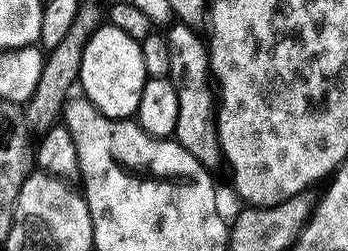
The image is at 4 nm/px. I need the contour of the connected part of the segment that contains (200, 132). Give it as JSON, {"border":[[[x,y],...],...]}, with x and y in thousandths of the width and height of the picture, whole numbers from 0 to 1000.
{"border":[[[514,84],[497,88],[497,108],[477,124],[483,191],[494,215],[494,275],[489,311],[506,335],[506,367],[511,371],[511,498],[506,502],[503,558],[523,574],[543,610],[552,614],[589,665],[609,673],[635,629],[632,558],[621,542],[621,462],[624,462],[624,398],[615,390],[615,331],[603,311],[603,203],[586,171],[572,155],[566,127],[549,108],[537,108],[532,92]]]}

